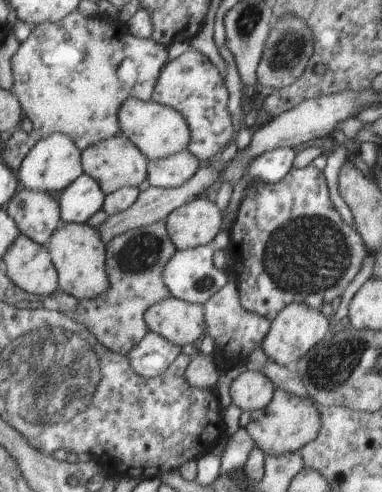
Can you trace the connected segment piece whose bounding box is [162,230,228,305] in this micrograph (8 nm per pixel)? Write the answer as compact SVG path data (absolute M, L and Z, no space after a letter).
M219 230L209 244L204 244L187 250L180 250L166 262L165 272L162 278L169 288L170 296L188 303L199 303L202 305L218 292L225 285L225 273L219 272L212 263L212 256L215 251L227 248L228 232Z

